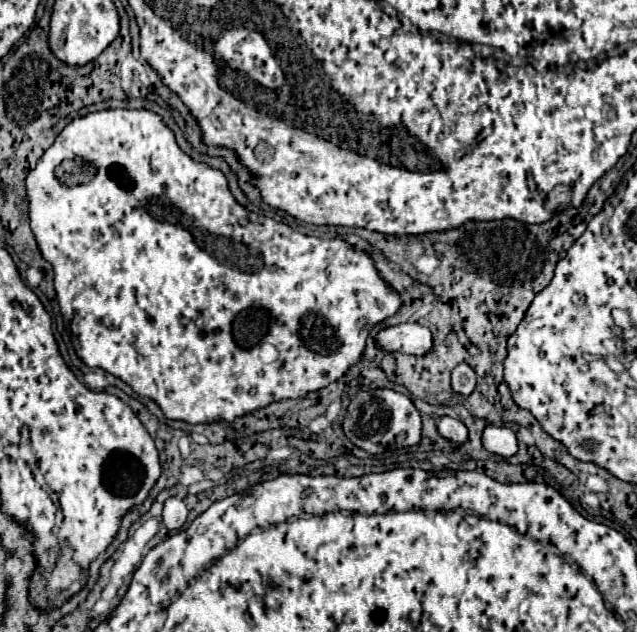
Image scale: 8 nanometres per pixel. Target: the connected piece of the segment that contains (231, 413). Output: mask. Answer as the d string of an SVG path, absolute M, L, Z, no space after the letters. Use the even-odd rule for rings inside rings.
M107 109L89 113L87 117L73 119L55 139L55 143L43 153L37 167L27 175L27 197L29 197L29 219L31 231L43 257L55 269L55 291L61 307L61 315L69 321L71 333L75 335L75 351L89 367L101 367L107 373L123 379L135 393L153 399L165 413L167 419L181 419L187 423L211 423L211 421L233 421L245 413L265 407L281 399L299 399L311 391L319 391L329 383L341 379L345 371L355 365L363 353L365 339L371 329L385 317L393 315L401 297L391 289L377 273L373 259L349 247L343 239L319 239L295 233L285 223L275 223L263 215L251 213L241 207L227 189L227 179L221 171L209 169L205 163L195 163L175 143L175 135L167 129L159 115L151 111L127 111ZM65 159L83 159L91 165L91 179L87 183L65 187L55 175L55 167ZM263 311L263 317L255 317ZM261 343L271 343L277 349L277 359L265 363L259 357Z

